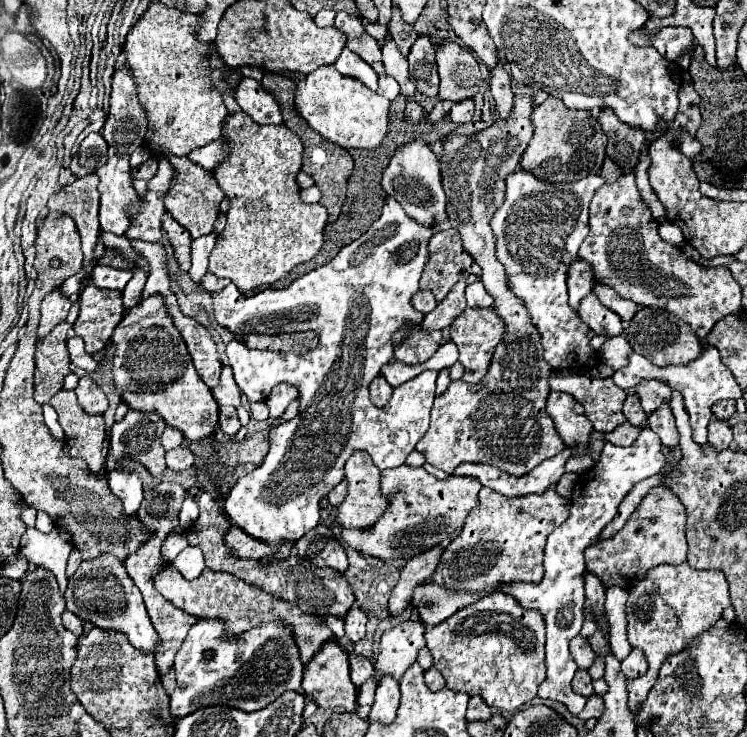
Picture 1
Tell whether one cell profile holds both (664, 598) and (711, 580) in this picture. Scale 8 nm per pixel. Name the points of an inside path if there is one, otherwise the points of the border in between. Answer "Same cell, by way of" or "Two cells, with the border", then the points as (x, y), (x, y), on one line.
Same cell, by way of (670, 597), (695, 582)

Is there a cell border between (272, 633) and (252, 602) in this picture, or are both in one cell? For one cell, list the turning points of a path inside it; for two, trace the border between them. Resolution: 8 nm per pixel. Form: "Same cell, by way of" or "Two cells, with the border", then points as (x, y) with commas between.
Two cells, with the border (241, 635), (254, 627), (264, 626), (272, 621), (281, 621), (284, 625), (291, 628), (291, 636), (296, 642), (297, 647)

